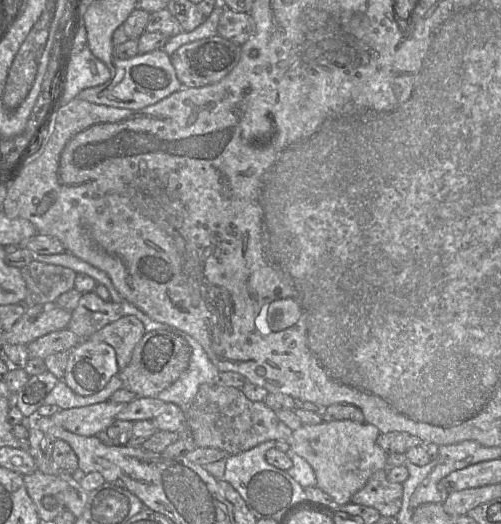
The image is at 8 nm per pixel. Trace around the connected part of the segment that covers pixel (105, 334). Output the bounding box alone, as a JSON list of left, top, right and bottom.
[88,315,145,371]

